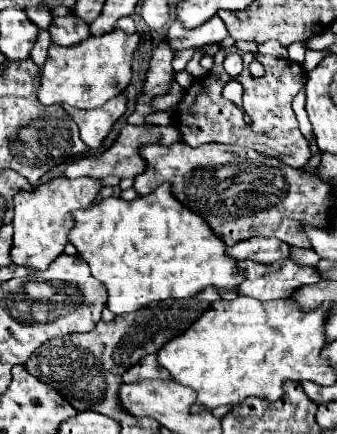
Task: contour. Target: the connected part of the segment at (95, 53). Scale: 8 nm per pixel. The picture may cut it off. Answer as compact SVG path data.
M114 29L100 37L88 37L76 47L60 47L50 45L48 59L42 67L38 99L42 105L72 105L78 109L96 109L102 107L112 95L120 95L132 77L132 59L138 51L142 35L140 33L124 33L122 29Z

